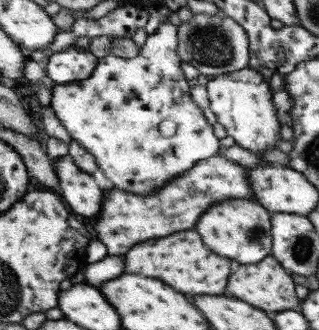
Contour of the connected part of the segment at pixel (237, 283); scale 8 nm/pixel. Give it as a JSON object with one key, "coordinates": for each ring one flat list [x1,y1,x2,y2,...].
{"coordinates":[[270,254,260,262,238,266,236,272,228,276,226,292,250,306,264,311,266,314,277,313,283,310,298,310,299,300,296,298,295,285,290,273,280,266,280,263]]}

